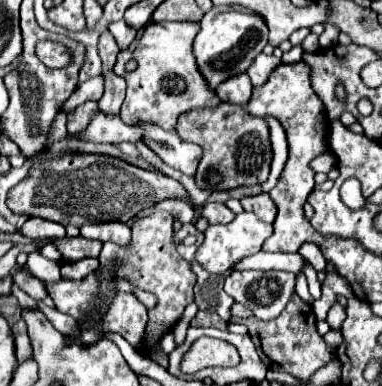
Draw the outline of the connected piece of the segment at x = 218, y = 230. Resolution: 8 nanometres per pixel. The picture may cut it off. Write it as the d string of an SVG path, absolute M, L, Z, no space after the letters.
M251 212L237 214L231 224L209 226L209 228L203 232L203 234L205 234L205 242L199 246L199 250L197 250L197 254L195 254L195 260L197 260L207 272L225 274L225 272L229 272L241 258L257 254L257 252L261 250L263 242L271 236L271 232L273 232L273 226L261 222L255 214L251 214Z

